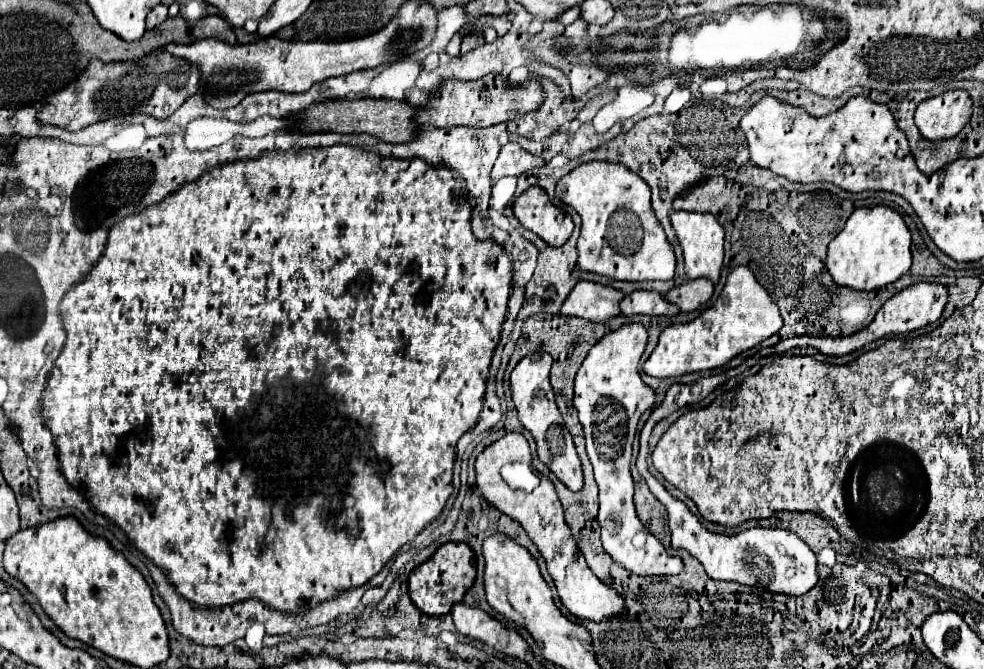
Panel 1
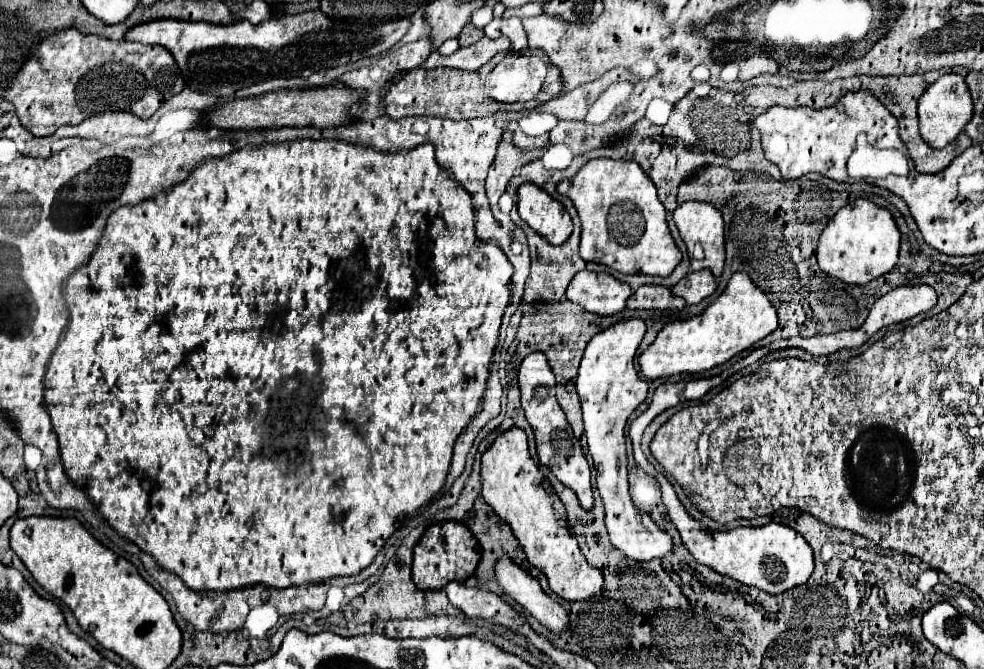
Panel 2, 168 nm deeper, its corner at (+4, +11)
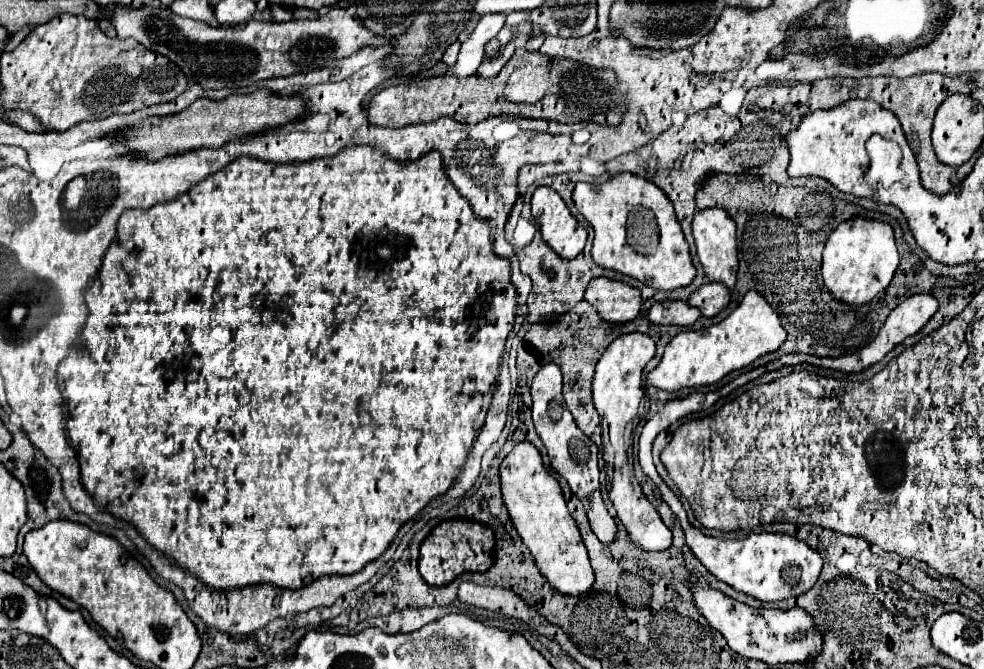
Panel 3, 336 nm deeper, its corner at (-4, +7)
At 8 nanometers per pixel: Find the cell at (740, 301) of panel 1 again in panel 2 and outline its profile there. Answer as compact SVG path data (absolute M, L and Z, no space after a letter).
M736 272L720 298L716 298L700 316L670 322L658 332L654 344L650 344L638 358L640 370L648 380L670 378L676 374L700 374L748 350L776 328L778 316L772 302L746 274Z

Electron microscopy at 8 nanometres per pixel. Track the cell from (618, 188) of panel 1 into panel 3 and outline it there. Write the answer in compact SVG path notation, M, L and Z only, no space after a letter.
M620 172L602 184L578 182L572 200L594 228L592 258L598 266L632 276L660 290L682 288L694 280L696 268L692 266L690 248L682 238L672 202L656 184L642 176Z

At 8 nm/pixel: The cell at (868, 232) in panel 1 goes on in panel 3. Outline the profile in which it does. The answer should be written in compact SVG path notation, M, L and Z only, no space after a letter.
M850 218L830 234L824 260L822 260L822 278L826 288L836 294L836 300L844 300L848 304L866 304L876 294L886 290L896 268L900 264L894 230L888 222L870 220L870 218Z

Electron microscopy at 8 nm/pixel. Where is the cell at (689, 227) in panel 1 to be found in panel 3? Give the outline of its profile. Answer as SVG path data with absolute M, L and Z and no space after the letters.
M706 208L698 210L692 220L692 234L696 240L698 260L710 282L722 282L730 290L736 284L738 272L738 246L736 246L736 224L722 208Z

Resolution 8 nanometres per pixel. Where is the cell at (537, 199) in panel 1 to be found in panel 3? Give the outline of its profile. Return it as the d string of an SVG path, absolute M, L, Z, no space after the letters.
M538 186L530 200L532 218L540 226L544 242L562 258L576 258L586 244L586 230L570 214L564 200L548 186Z

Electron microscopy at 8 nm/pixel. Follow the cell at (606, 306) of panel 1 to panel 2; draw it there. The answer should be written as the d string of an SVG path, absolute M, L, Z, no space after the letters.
M578 272L566 292L566 298L598 316L614 316L626 308L632 288L606 272Z

